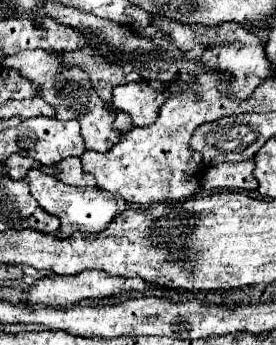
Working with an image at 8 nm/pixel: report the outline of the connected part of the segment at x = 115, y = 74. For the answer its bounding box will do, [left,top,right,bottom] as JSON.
[55,50,133,104]

